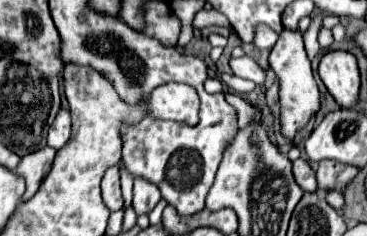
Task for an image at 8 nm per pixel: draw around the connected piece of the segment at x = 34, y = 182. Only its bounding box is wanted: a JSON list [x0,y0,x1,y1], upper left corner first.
[16,147,56,201]

